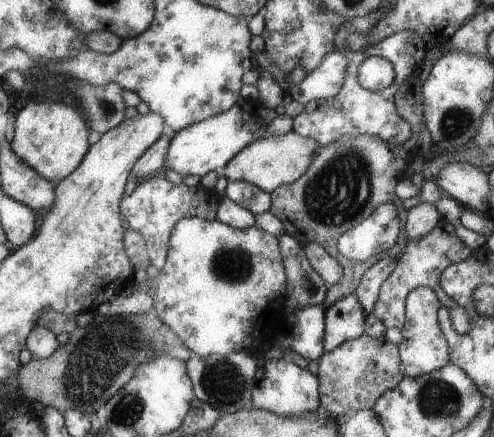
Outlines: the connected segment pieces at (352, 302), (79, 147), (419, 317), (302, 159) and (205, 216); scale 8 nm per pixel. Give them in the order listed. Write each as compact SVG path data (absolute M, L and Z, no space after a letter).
M355 294L336 300L327 311L326 352L365 334L366 313Z
M28 98L28 104L16 111L16 132L11 143L12 150L23 159L32 170L55 185L64 181L68 174L79 169L80 162L91 149L88 142L88 126L82 116L62 102L35 102Z
M424 286L412 290L411 295L407 298L407 323L401 329L403 339L398 344L399 355L402 357L403 376L420 377L443 369L444 366L451 363L447 338L440 330L437 320L438 310L440 310L441 306L442 304L435 291Z
M294 130L283 136L268 134L240 150L240 153L224 166L223 176L227 181L244 181L257 185L260 190L271 194L280 186L299 181L310 169L318 149L319 143L316 140L298 135Z
M159 173L139 181L134 192L130 196L124 196L122 210L128 228L142 234L150 263L156 266L156 269L162 270L170 253L171 234L178 223L185 217L197 217L206 221L216 220L218 200L220 198L214 190L206 192L206 188L201 186L188 187L183 183L172 184L167 177Z

